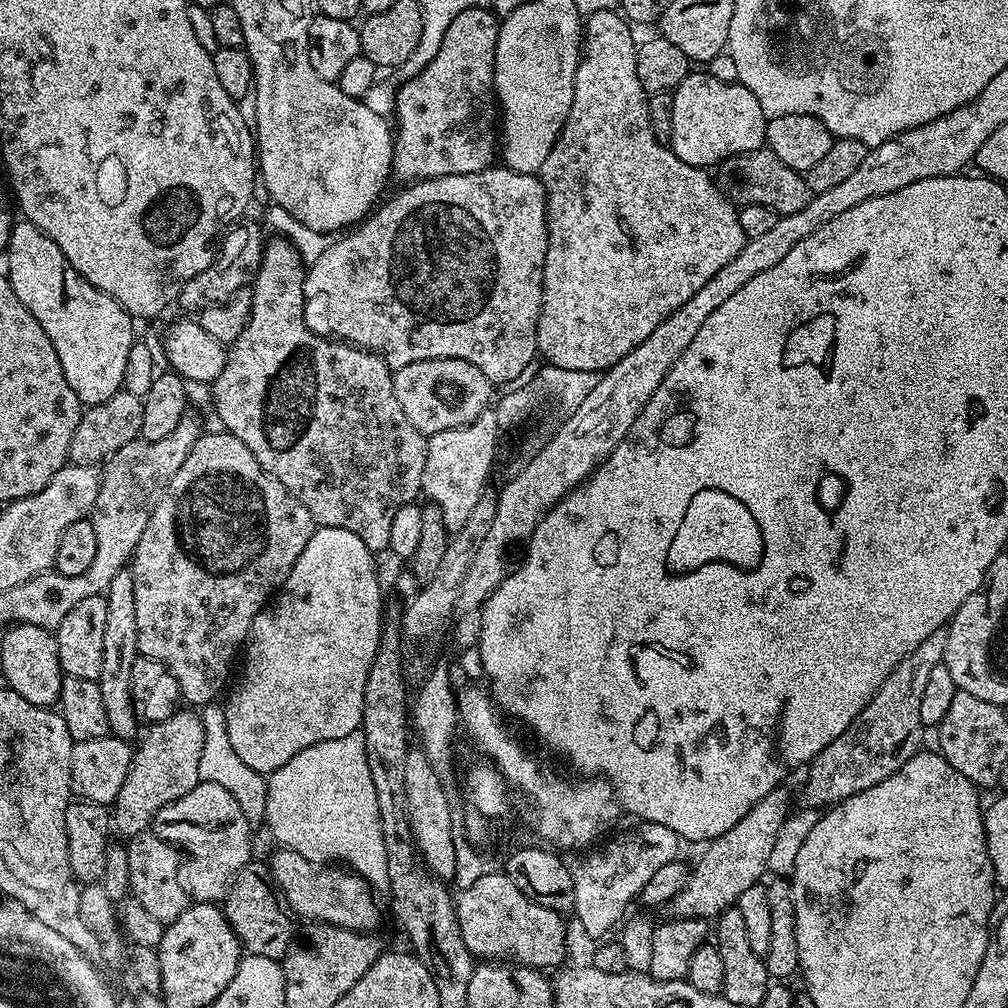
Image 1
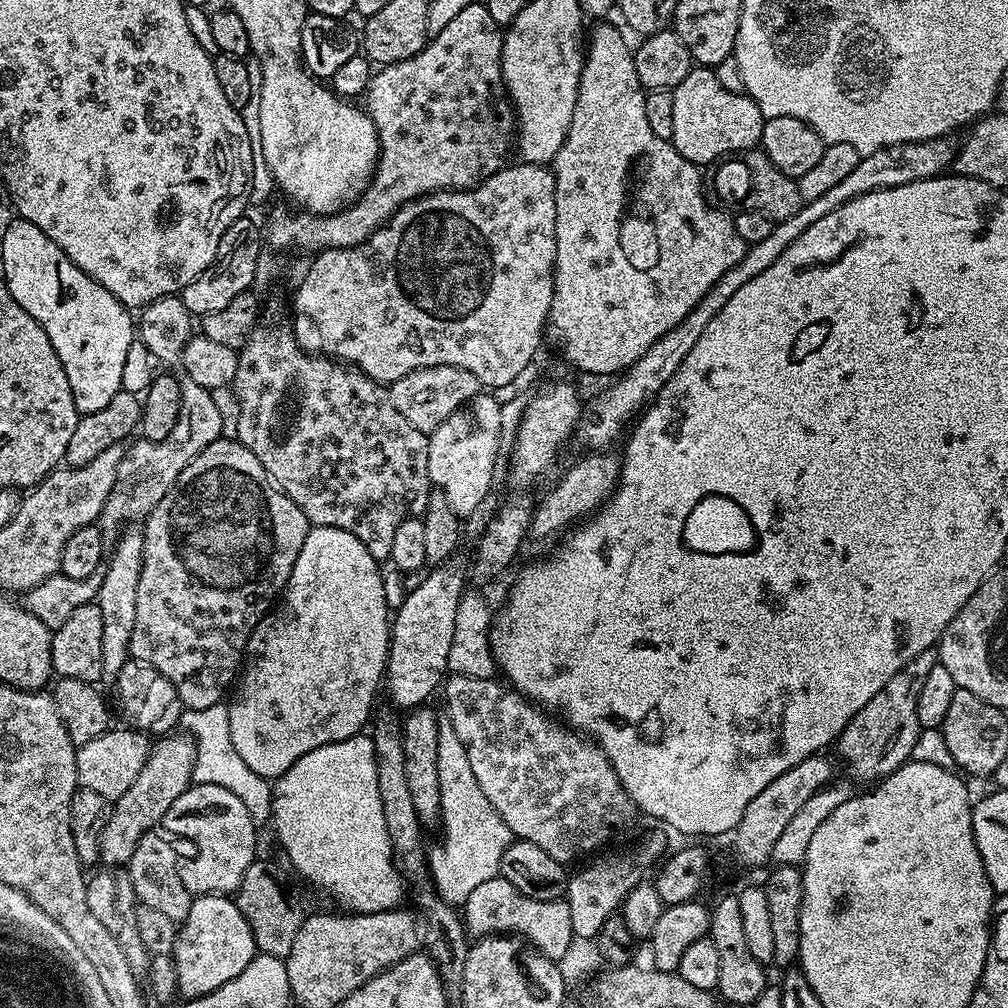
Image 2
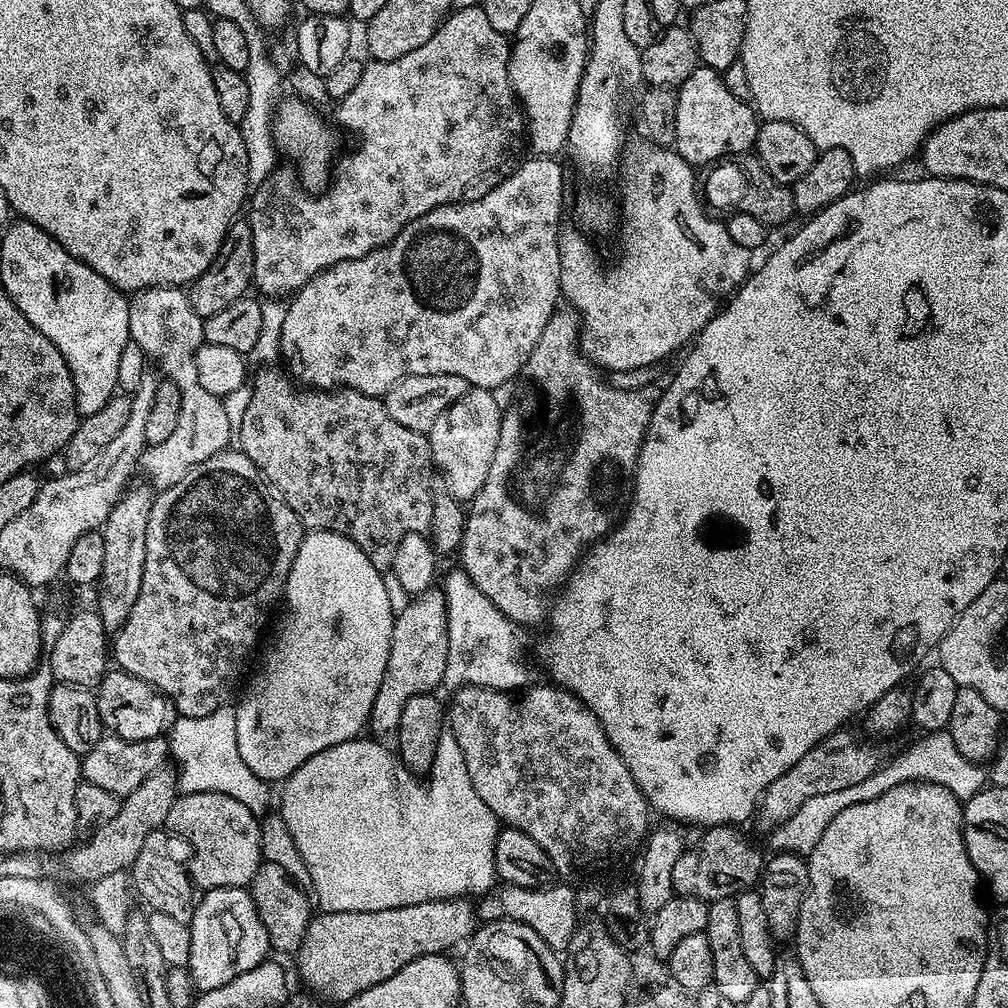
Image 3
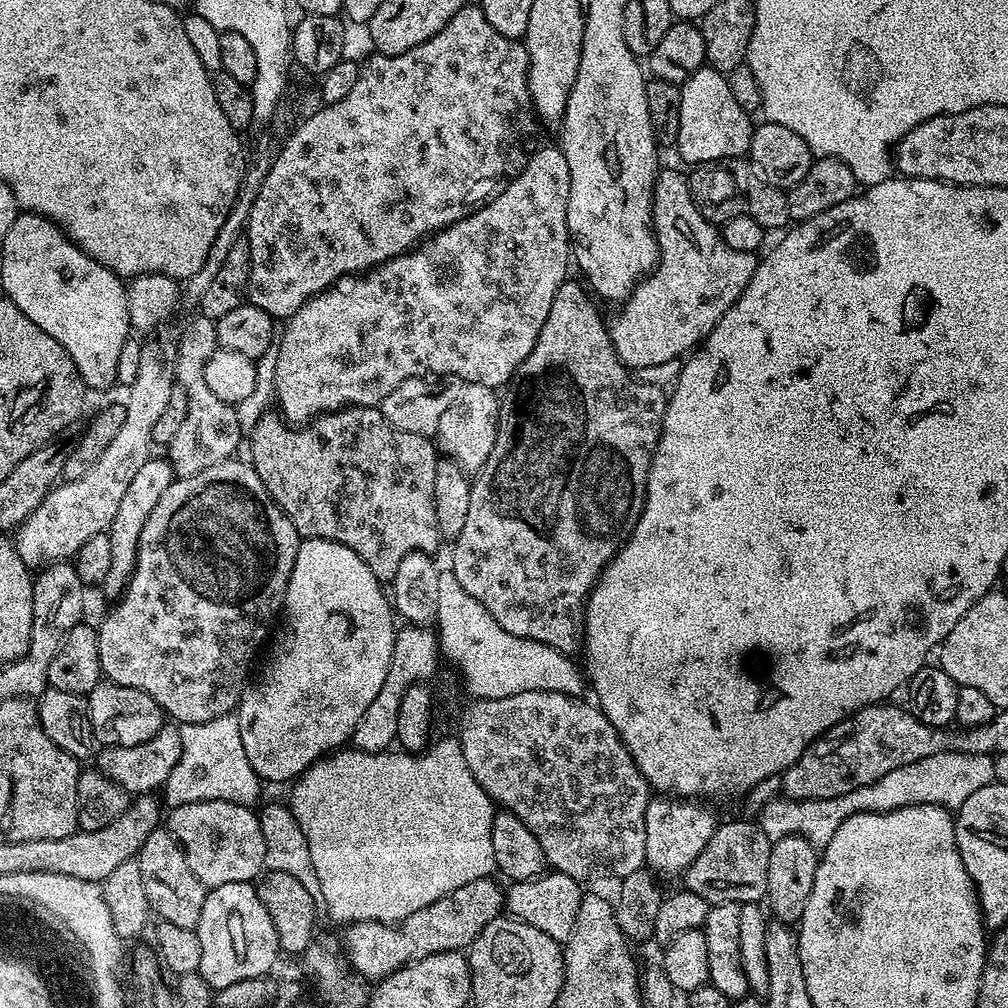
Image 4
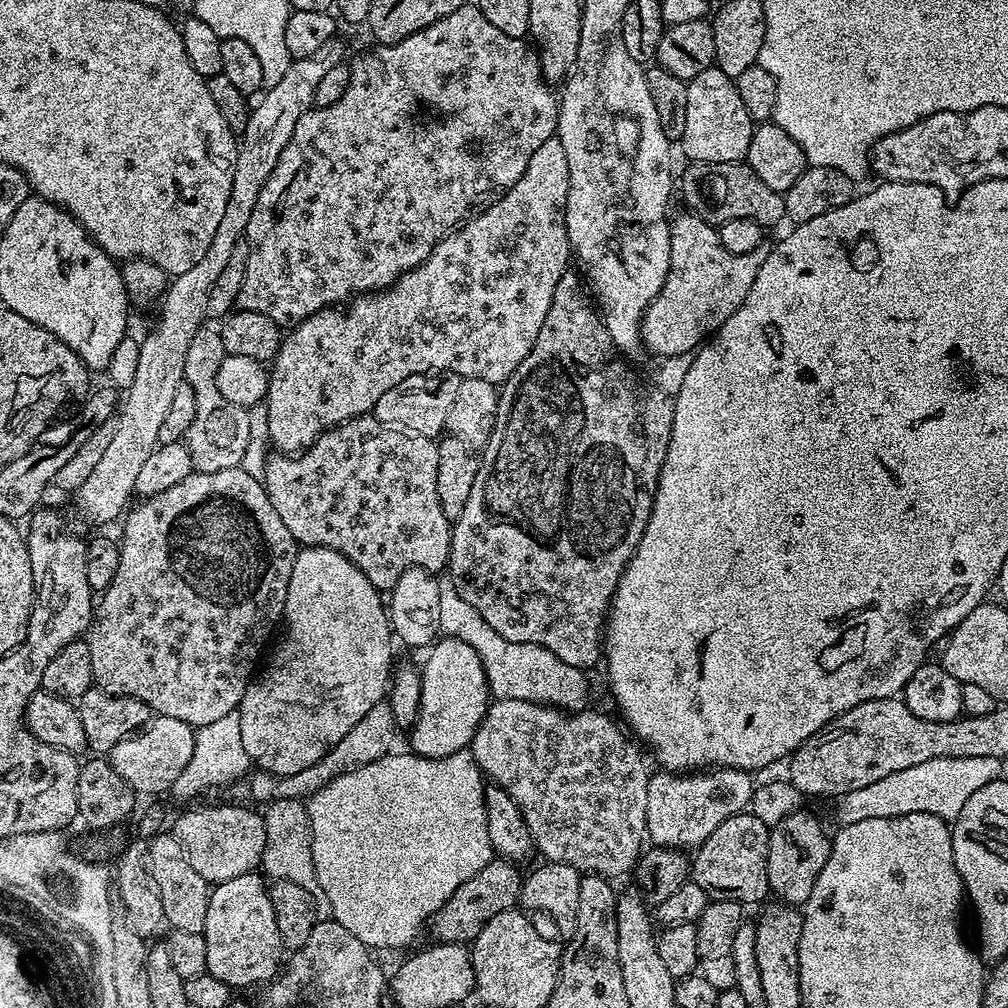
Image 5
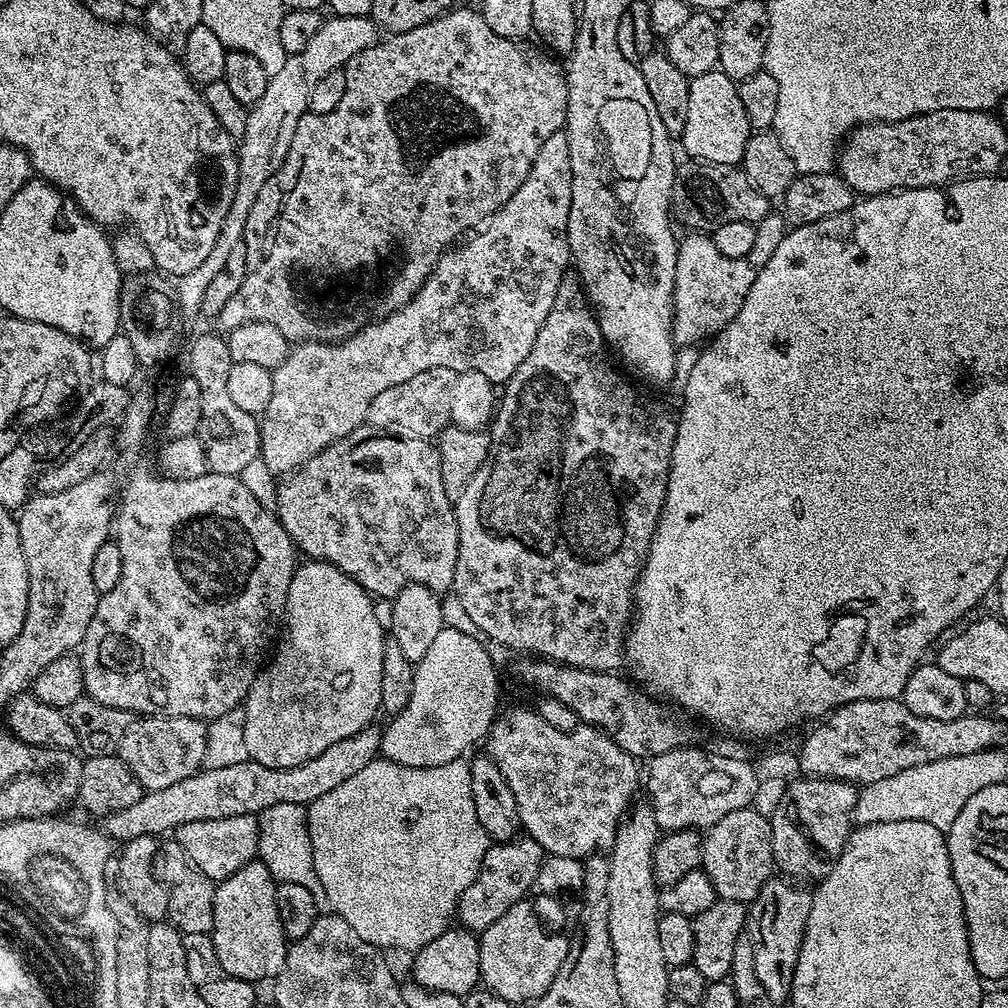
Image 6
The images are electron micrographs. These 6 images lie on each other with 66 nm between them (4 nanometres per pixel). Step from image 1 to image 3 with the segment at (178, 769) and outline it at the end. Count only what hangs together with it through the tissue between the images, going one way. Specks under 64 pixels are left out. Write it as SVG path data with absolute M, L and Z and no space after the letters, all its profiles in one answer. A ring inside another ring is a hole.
M161 770L155 772L134 794L123 797L118 814L106 822L106 826L95 829L85 844L77 843L67 853L64 868L84 886L91 886L98 878L107 878L109 874L128 872L132 863L138 858L138 850L142 850L142 842L146 842L151 832L159 832L168 823L170 806L174 806L178 795L178 776L175 771Z

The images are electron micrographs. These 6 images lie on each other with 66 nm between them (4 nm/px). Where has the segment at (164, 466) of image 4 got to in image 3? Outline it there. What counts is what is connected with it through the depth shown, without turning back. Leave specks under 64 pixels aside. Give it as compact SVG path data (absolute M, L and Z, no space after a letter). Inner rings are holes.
M132 486L125 491L114 510L110 510L102 529L102 543L106 554L98 581L100 593L96 596L94 611L102 618L104 628L109 634L115 634L126 622L142 586L142 570L146 566L146 526L154 499L153 489L143 487Z

